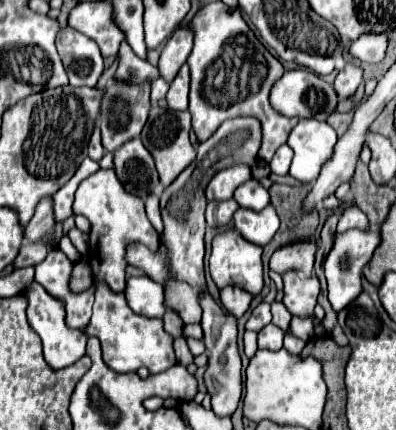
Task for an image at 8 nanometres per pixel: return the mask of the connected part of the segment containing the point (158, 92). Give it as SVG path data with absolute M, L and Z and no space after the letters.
M158 78L154 84L152 84L152 104L158 104L160 100L166 98L166 92L168 92L168 82L164 82L164 78Z

